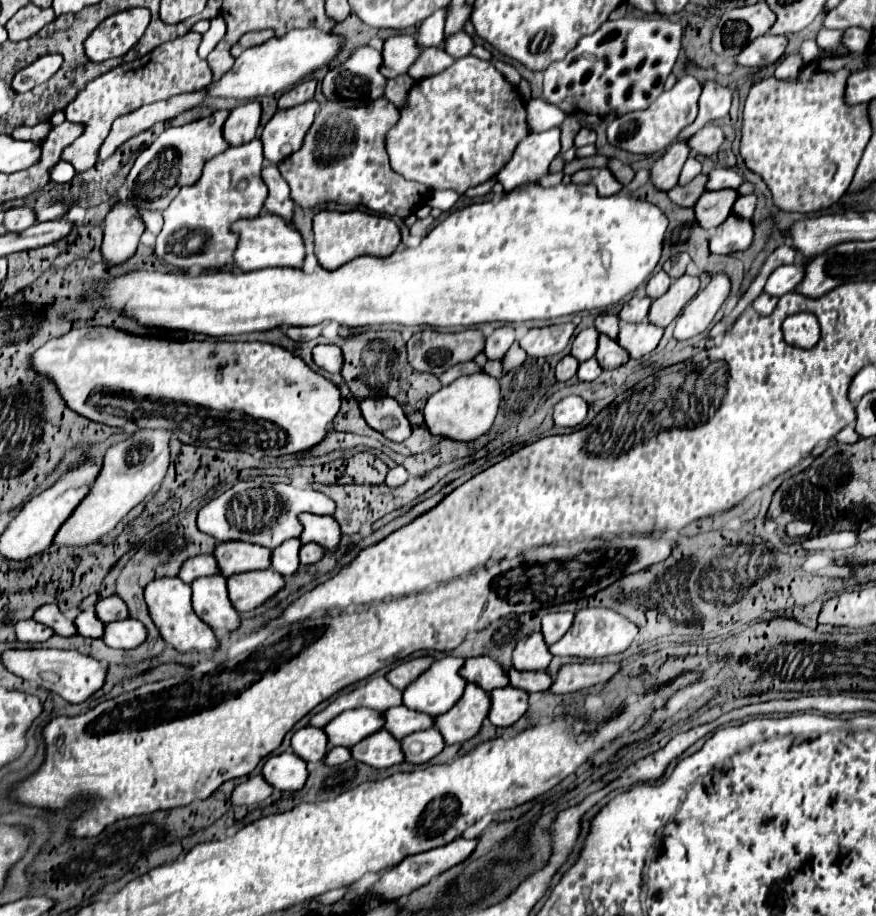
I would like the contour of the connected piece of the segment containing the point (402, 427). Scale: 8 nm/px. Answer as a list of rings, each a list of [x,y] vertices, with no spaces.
[[[363,398],[359,400],[359,408],[365,422],[381,432],[385,438],[393,442],[403,442],[411,436],[411,424],[395,398]]]

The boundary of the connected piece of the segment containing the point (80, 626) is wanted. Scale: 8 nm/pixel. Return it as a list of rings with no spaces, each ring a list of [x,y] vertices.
[[[85,610],[85,612],[81,612],[81,614],[75,618],[75,626],[77,626],[77,632],[79,632],[81,636],[101,638],[103,624],[101,624],[101,620],[97,620],[97,616],[95,616],[93,610]]]

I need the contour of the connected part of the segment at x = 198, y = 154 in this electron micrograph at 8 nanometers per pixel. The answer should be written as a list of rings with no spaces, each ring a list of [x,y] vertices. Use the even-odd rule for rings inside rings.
[[[217,110],[209,114],[207,118],[189,122],[185,126],[175,126],[163,130],[161,136],[157,136],[135,160],[129,176],[127,176],[127,190],[133,206],[147,208],[147,210],[163,210],[171,204],[171,200],[179,194],[179,188],[191,186],[201,178],[203,166],[213,156],[227,150],[227,144],[223,140],[221,128],[227,120],[227,110]]]

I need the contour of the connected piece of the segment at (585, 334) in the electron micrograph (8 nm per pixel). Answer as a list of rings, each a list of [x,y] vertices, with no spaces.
[[[585,328],[585,330],[581,330],[581,332],[575,336],[573,344],[571,344],[571,354],[573,354],[579,362],[589,360],[589,358],[595,354],[595,350],[597,350],[597,336],[599,336],[599,332],[597,332],[595,328]]]

